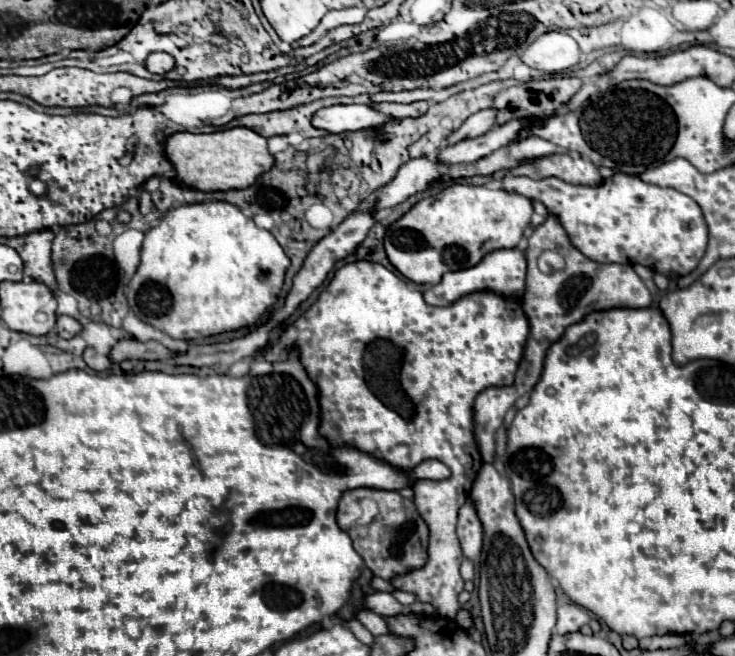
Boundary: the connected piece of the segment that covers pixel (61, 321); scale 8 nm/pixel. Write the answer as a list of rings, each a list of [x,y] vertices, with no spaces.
[[[61,315],[61,317],[57,319],[55,331],[57,331],[63,339],[71,339],[71,337],[79,335],[79,333],[83,331],[83,327],[81,327],[81,323],[79,323],[77,319],[73,319],[73,317],[69,317],[69,315]]]

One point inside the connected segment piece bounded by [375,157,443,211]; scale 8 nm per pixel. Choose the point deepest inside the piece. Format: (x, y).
(417, 175)

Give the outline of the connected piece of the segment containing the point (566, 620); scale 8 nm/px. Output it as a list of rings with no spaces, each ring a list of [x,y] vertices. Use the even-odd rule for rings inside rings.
[[[569,603],[569,605],[561,605],[557,609],[557,627],[555,631],[559,635],[563,633],[573,633],[573,631],[579,631],[585,623],[589,623],[589,611],[581,605],[575,605],[575,603]]]

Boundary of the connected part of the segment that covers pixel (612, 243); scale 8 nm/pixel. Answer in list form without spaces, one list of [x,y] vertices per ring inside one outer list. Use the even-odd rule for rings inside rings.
[[[615,173],[597,187],[571,185],[557,177],[535,181],[529,177],[513,177],[513,175],[505,175],[501,183],[503,183],[503,189],[509,193],[523,195],[531,201],[541,201],[559,219],[571,243],[579,251],[583,251],[583,255],[587,255],[589,259],[595,259],[597,263],[631,263],[631,265],[641,263],[663,275],[677,273],[679,277],[683,277],[697,267],[707,247],[707,225],[703,221],[703,213],[699,205],[691,197],[675,189],[663,189],[657,185],[643,183],[637,175]]]

